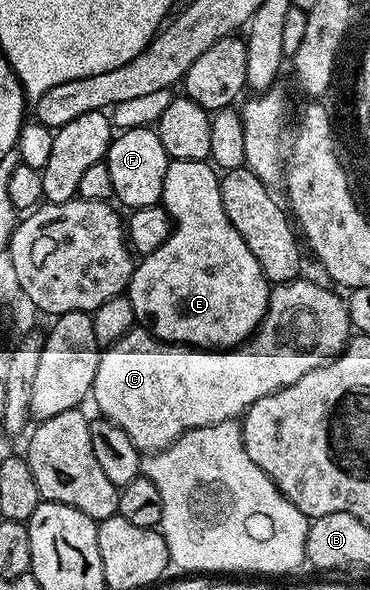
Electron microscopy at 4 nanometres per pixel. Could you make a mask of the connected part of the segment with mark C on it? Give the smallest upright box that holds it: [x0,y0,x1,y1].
[90,279,350,451]

